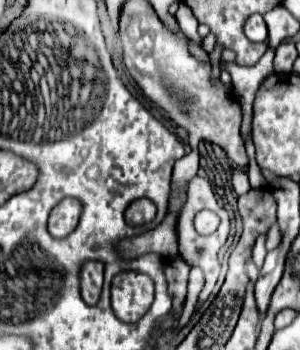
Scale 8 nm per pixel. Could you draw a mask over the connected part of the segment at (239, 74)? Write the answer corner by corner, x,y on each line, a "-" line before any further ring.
268,48
266,54
258,60
258,64
250,66
250,68
238,66
236,62
224,62
224,60
218,62
218,66
232,76
234,96
242,104
242,114
244,116
242,116
240,130
242,130
242,140
244,142
248,142
250,130
252,130
252,102
254,102
254,92
258,90
260,82
274,72
272,60
274,60
274,48

